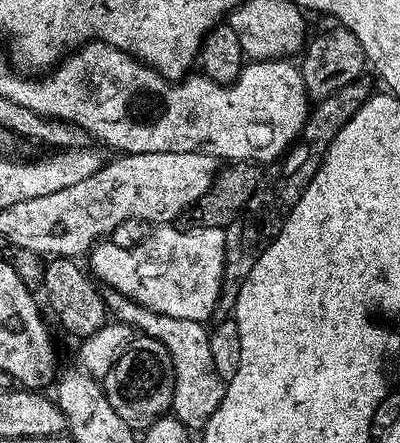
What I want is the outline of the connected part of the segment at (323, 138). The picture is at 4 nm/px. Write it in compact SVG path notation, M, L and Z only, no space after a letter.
M361 77L350 85L342 85L338 93L319 100L309 110L304 133L288 148L286 154L275 165L269 166L260 176L260 190L250 197L244 206L244 211L238 219L227 227L224 232L226 241L226 257L224 258L224 281L220 286L220 299L216 302L216 315L228 317L235 312L240 287L250 277L250 269L258 265L258 257L271 245L276 234L280 232L288 215L298 205L309 181L320 167L320 162L326 157L328 147L338 137L338 133L358 113L368 96L373 94L374 87L367 83L367 78Z

